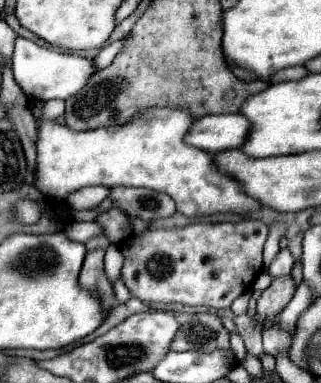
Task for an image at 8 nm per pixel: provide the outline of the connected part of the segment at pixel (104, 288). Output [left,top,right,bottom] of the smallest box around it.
[80,249,114,311]

